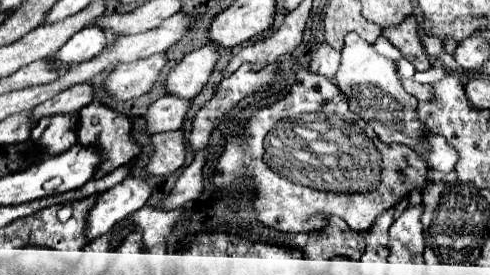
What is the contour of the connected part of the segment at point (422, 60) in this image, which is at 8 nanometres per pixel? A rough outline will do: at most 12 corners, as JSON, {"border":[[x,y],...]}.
{"border":[[410,17],[382,33],[416,71],[432,67],[418,35],[418,19]]}

